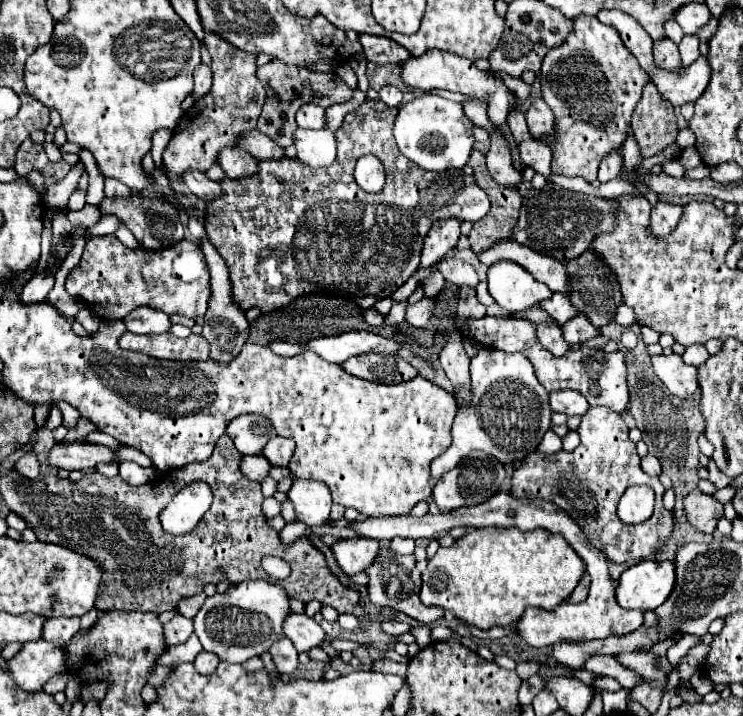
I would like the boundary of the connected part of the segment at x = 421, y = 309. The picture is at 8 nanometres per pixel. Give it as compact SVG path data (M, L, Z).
M424 297L422 301L418 301L414 305L408 305L406 321L410 325L414 325L414 327L424 327L430 321L430 317L432 317L434 307L436 307L436 301L430 299L430 297Z

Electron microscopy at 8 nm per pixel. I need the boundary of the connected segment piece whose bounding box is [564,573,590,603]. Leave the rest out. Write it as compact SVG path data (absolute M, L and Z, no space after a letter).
M586 573L582 577L582 581L578 583L578 587L572 591L572 595L568 595L564 601L566 603L582 603L588 597L588 589L590 589L590 575Z

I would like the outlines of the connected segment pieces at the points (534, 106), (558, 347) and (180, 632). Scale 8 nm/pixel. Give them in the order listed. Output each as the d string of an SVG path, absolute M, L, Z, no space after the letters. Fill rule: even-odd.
M532 99L528 111L526 111L526 121L532 137L544 137L552 131L554 127L554 115L550 107L544 103L544 99Z
M538 325L536 335L538 335L538 341L542 343L542 347L556 357L564 355L570 349L570 345L564 343L564 335L558 325Z
M176 615L172 621L164 625L164 639L168 645L180 645L192 635L192 619Z

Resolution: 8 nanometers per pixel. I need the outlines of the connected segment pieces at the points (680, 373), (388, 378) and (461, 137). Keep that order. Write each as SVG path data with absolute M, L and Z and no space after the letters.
M656 355L652 357L654 373L660 377L660 381L680 399L688 399L700 391L696 367L686 365L680 355Z
M364 353L348 359L342 367L354 377L378 383L400 383L418 375L418 371L400 355Z
M430 93L420 95L418 99L400 107L394 123L394 137L400 153L428 171L462 169L468 163L474 145L472 123L464 115L462 105Z

